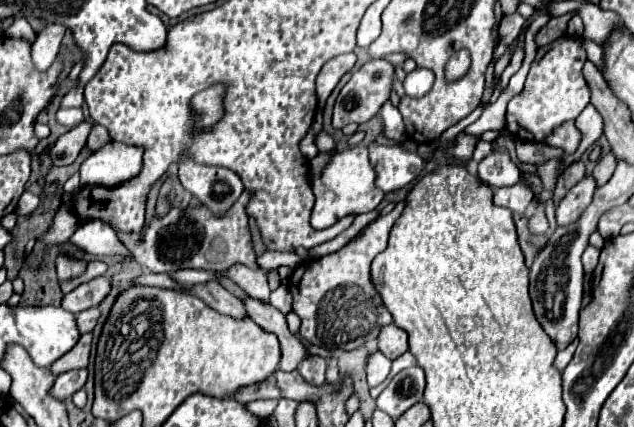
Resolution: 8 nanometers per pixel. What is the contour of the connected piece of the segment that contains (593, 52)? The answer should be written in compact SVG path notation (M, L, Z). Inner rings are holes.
M582 37L582 43L584 43L584 51L586 51L586 55L588 55L588 59L590 61L594 61L596 63L596 67L600 69L602 65L602 47L598 45L598 43L594 43L594 41L590 41L590 39L586 39L586 37Z

